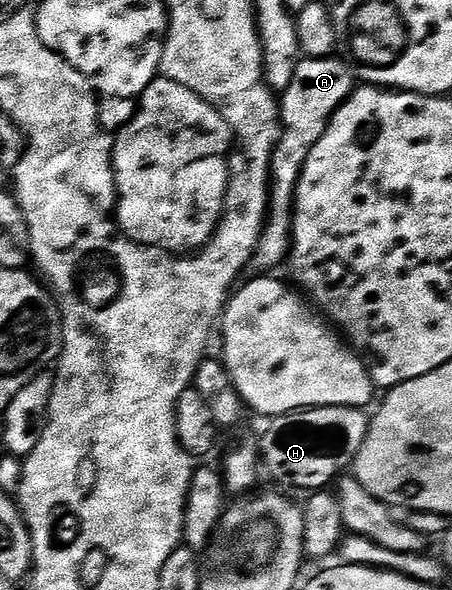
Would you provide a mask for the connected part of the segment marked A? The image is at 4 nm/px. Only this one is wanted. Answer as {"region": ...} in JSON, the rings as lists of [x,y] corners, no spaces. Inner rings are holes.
{"region":[[[304,57],[297,64],[297,72],[293,72],[293,84],[281,92],[279,104],[279,120],[281,129],[279,142],[275,145],[275,151],[271,154],[271,184],[269,187],[269,217],[264,225],[263,234],[259,238],[259,244],[255,254],[251,258],[250,269],[255,272],[271,272],[274,266],[279,266],[288,261],[291,240],[293,237],[293,215],[295,212],[295,190],[299,186],[299,177],[305,168],[305,160],[309,160],[309,152],[325,136],[325,128],[331,123],[331,117],[339,111],[339,106],[351,91],[356,89],[357,79],[351,73],[350,66],[342,57],[330,58]]]}

